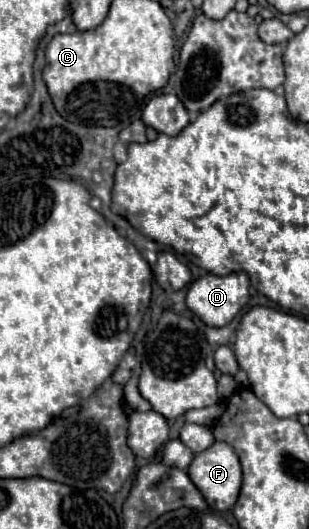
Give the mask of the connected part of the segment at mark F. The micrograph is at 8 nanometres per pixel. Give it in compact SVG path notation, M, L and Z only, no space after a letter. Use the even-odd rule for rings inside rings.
M215 441L209 449L197 453L187 473L213 511L229 511L235 505L239 497L239 489L241 489L241 465L239 465L239 457L235 455L229 443Z

